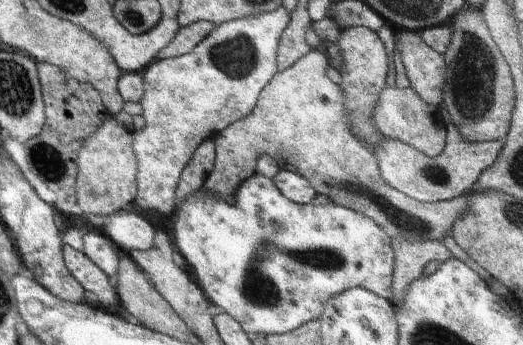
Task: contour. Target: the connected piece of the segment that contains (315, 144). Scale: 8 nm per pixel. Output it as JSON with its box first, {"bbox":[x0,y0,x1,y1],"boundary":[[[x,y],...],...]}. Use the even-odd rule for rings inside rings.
{"bbox":[203,49,467,241],"boundary":[[[314,49],[289,69],[275,73],[259,93],[255,109],[215,135],[213,143],[216,143],[217,159],[203,189],[209,197],[233,202],[235,189],[253,177],[257,157],[267,155],[280,170],[307,179],[316,193],[329,197],[331,203],[371,218],[391,240],[442,241],[452,230],[455,219],[467,211],[467,194],[449,201],[429,203],[391,189],[382,180],[372,149],[355,135],[345,95],[327,75],[329,66],[325,55]]]}

